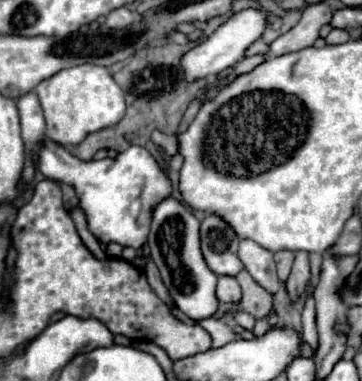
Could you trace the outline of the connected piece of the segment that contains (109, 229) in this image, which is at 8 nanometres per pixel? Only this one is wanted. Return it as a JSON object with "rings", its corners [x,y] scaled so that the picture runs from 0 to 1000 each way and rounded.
{"rings":[[[116,362],[105,378],[105,446],[127,467],[188,483],[210,499],[243,604],[282,640],[320,635],[331,646],[392,651],[414,609],[420,546],[470,509],[470,472],[442,446],[420,404],[392,383],[359,383],[315,420],[287,415],[238,425],[138,362]]]}

